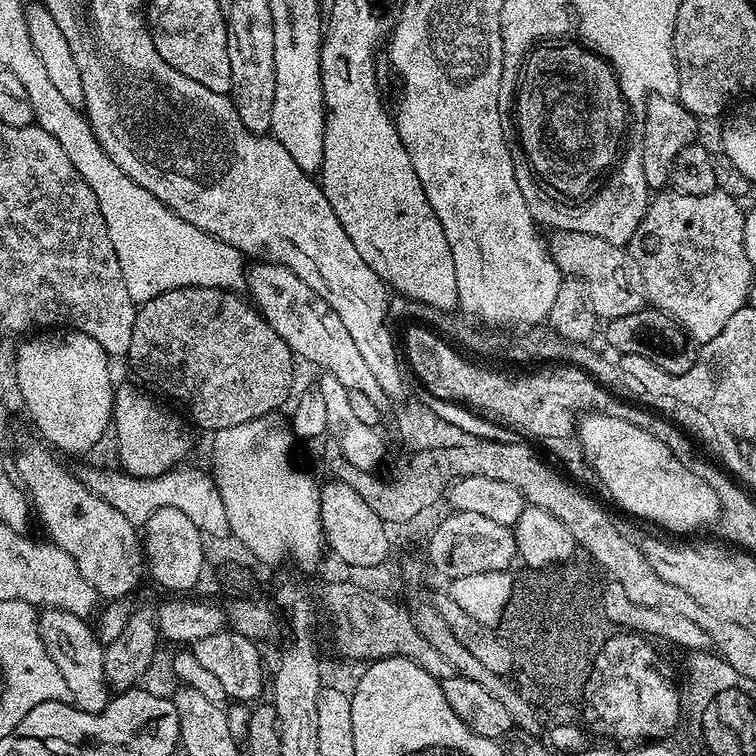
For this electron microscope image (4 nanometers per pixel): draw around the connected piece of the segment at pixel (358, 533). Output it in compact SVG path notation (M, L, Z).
M332 478L329 484L321 483L320 521L324 531L326 548L333 556L352 566L378 566L389 559L388 544L390 537L382 518L366 506L366 502L346 482Z

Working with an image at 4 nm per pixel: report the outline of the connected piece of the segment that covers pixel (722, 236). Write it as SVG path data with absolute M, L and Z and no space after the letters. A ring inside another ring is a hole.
M660 190L655 193L656 196L647 201L644 217L640 220L640 224L634 230L634 234L627 242L628 253L634 258L634 262L638 266L638 270L644 279L644 295L647 303L653 308L659 308L660 311L673 316L685 332L696 341L697 345L710 342L714 338L718 338L718 334L722 334L722 326L726 326L726 322L730 322L730 318L734 318L734 314L738 314L740 308L745 307L748 302L748 291L754 287L752 280L752 272L754 266L750 262L750 258L746 258L746 246L742 242L742 234L744 233L744 213L745 209L740 208L741 201L735 196L726 194L722 191L711 192L710 194L702 194L701 196L691 196L690 194L682 194L675 190Z

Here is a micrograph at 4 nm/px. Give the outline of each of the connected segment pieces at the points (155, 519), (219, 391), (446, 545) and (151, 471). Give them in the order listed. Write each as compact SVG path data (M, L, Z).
M162 506L162 510L154 510L150 518L142 525L143 559L146 561L147 575L152 575L162 587L172 592L170 594L188 594L192 587L200 580L204 572L206 561L203 558L203 535L182 510L176 510L174 506Z
M190 286L166 290L158 294L158 298L150 298L150 302L136 309L134 332L126 360L145 380L145 385L153 384L148 386L157 393L165 392L178 403L185 404L189 412L187 415L197 429L229 428L269 416L275 413L275 408L287 402L292 392L292 375L296 372L297 364L294 353L286 342L282 342L282 338L278 338L259 311L240 295L239 291L226 288Z
M453 511L431 535L427 537L428 556L431 563L442 575L445 581L451 582L458 578L466 578L470 574L483 572L501 572L511 569L517 559L516 533L509 525L494 522L494 518L486 518L483 514Z
M124 384L121 388L119 385L112 397L111 423L118 428L118 463L129 476L161 476L177 467L183 461L180 459L191 450L193 429L183 415L180 417L163 408L151 391L140 388L132 384Z

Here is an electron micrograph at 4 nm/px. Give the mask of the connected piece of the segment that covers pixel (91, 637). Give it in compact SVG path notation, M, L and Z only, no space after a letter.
M44 608L39 613L40 638L54 658L54 666L62 673L66 687L70 689L72 703L87 712L100 712L108 705L110 689L104 681L104 649L93 625L83 616L75 616L66 610Z

